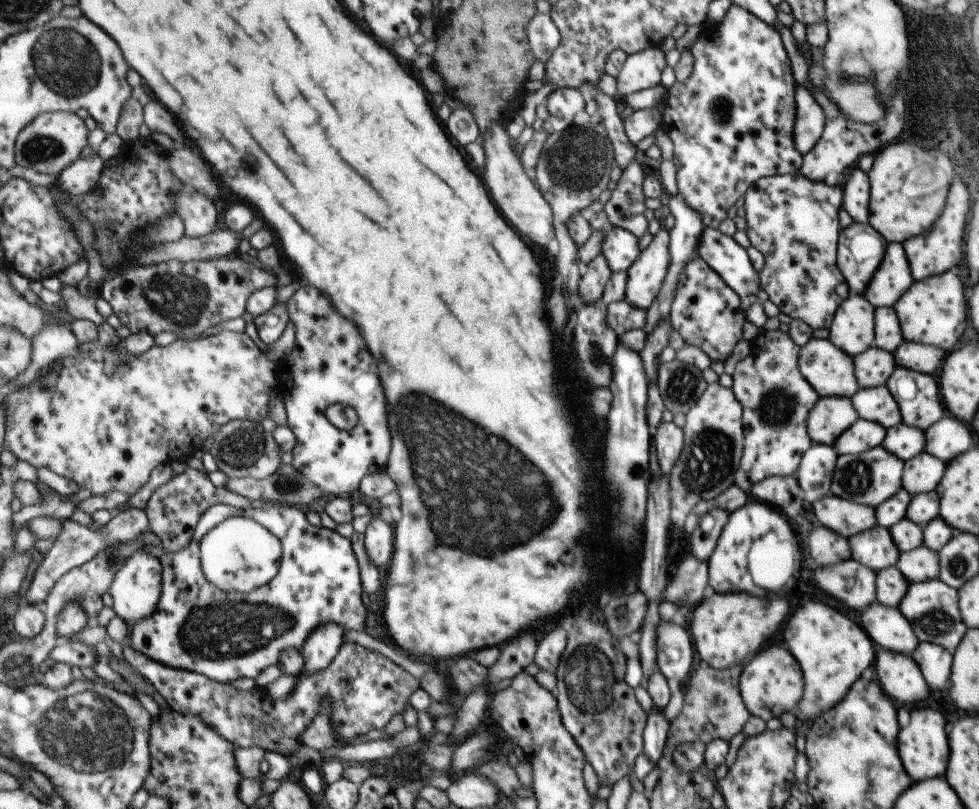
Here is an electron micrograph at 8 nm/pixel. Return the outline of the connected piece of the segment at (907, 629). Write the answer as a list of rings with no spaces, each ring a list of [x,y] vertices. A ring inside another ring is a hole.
[[[873,603],[861,612],[860,623],[881,649],[909,656],[919,646],[909,622],[896,608]]]

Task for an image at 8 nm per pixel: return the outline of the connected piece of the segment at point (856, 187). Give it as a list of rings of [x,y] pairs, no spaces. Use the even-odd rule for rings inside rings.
[[[853,168],[853,172],[843,187],[842,208],[852,218],[852,222],[863,224],[867,222],[867,196],[869,196],[869,184],[867,176],[859,168]]]

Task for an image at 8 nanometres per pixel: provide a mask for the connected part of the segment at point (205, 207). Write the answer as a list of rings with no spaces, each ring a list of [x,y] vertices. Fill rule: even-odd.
[[[181,190],[177,194],[177,212],[185,218],[189,238],[207,236],[219,226],[219,212],[215,204],[199,192]]]

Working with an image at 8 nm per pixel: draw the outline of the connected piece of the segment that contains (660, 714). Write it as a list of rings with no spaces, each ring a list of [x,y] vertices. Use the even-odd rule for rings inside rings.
[[[651,707],[647,715],[647,726],[643,732],[643,754],[650,761],[656,763],[663,756],[664,746],[666,744],[670,721],[666,719],[663,708]]]

